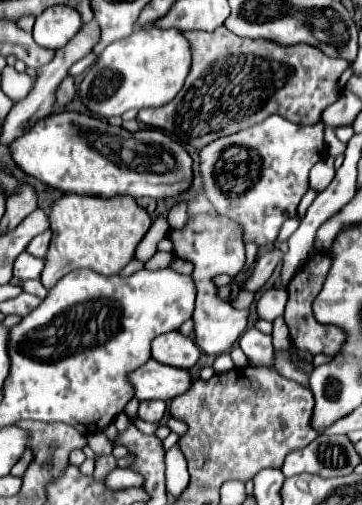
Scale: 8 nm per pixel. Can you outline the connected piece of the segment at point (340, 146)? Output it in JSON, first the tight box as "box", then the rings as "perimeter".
{"box":[324,126,346,158],"perimeter":[[[326,126],[324,139],[327,153],[330,156],[336,158],[344,154],[346,145],[338,140],[335,135],[334,128]]]}

